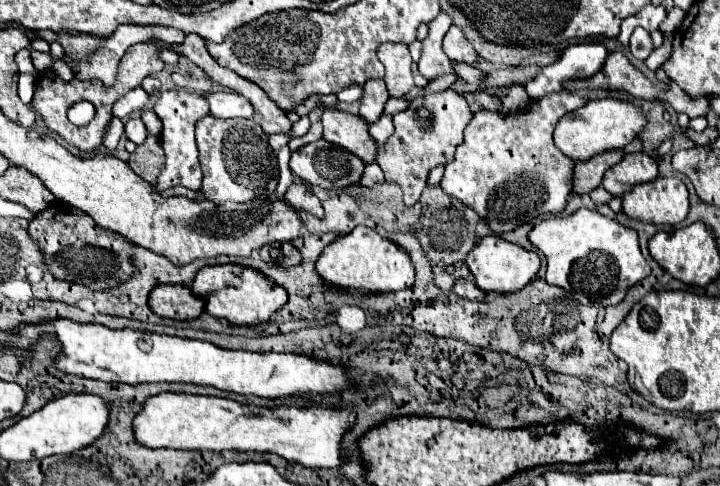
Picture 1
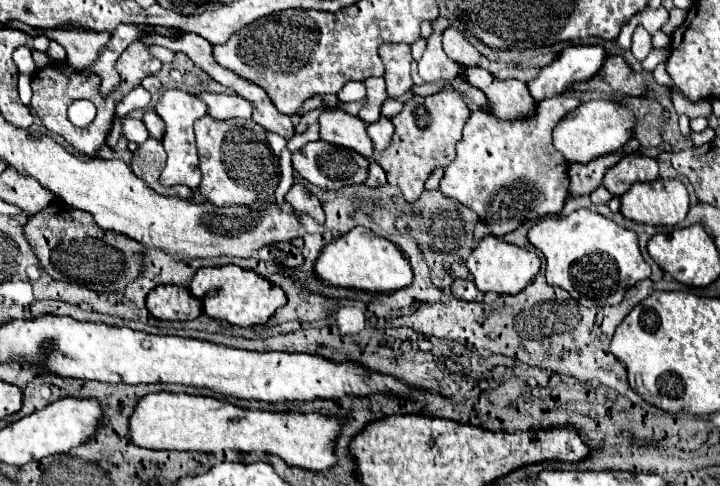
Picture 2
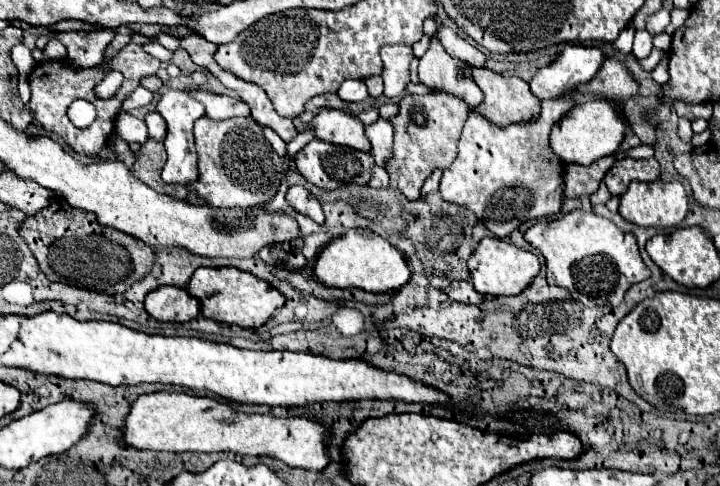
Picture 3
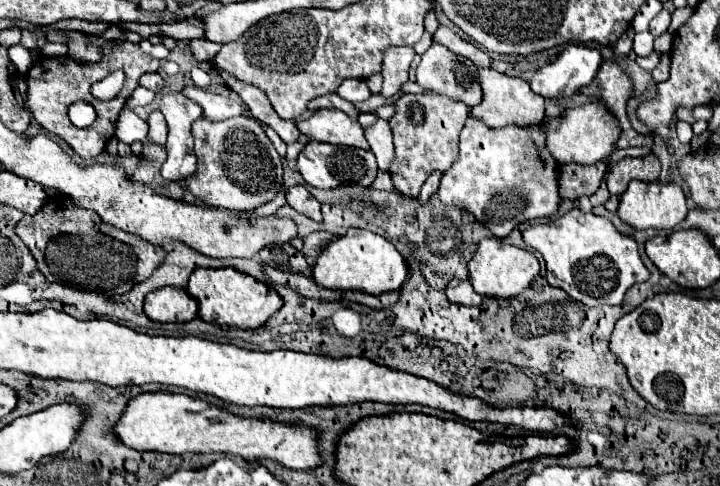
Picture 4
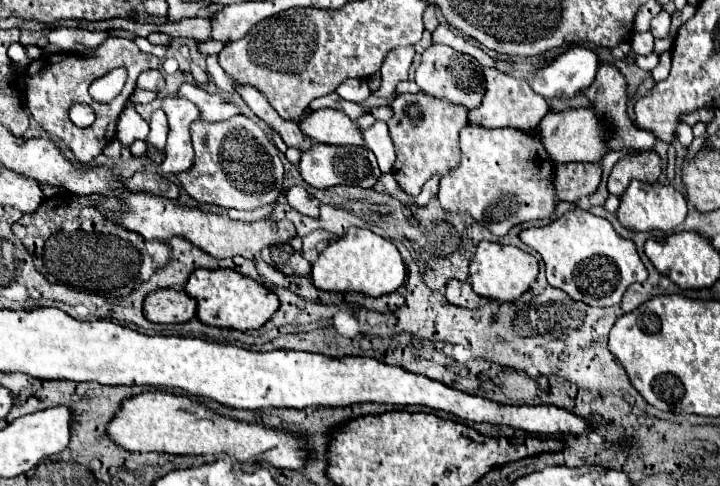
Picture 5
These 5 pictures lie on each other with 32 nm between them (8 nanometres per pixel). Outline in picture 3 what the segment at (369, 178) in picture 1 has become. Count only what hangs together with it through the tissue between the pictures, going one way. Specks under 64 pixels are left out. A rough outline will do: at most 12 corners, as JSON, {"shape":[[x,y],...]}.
{"shape":[[382,166],[372,168],[368,186],[388,186],[388,174]]}

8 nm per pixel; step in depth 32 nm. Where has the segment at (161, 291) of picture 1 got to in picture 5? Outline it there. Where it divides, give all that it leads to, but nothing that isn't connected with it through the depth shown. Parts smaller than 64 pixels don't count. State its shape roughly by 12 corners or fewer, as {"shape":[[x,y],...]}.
{"shape":[[162,288],[146,296],[144,316],[158,324],[188,322],[196,300]]}

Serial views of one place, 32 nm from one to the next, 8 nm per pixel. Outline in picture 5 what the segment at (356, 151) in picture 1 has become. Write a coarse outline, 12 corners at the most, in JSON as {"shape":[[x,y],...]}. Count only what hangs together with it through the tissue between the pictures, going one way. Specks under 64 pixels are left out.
{"shape":[[322,108],[298,122],[314,142],[366,146],[340,110]]}

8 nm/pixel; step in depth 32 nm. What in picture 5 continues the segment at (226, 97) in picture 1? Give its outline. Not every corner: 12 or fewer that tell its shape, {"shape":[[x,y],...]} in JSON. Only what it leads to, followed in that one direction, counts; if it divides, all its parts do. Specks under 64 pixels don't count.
{"shape":[[196,84],[178,94],[200,108],[200,118],[218,122],[240,114],[238,106]]}

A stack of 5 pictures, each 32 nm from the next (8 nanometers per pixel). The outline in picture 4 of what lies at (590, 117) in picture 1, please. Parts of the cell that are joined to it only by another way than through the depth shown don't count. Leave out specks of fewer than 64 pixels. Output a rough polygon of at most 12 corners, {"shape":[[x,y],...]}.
{"shape":[[604,102],[568,108],[548,124],[560,164],[614,152],[620,122]]}

